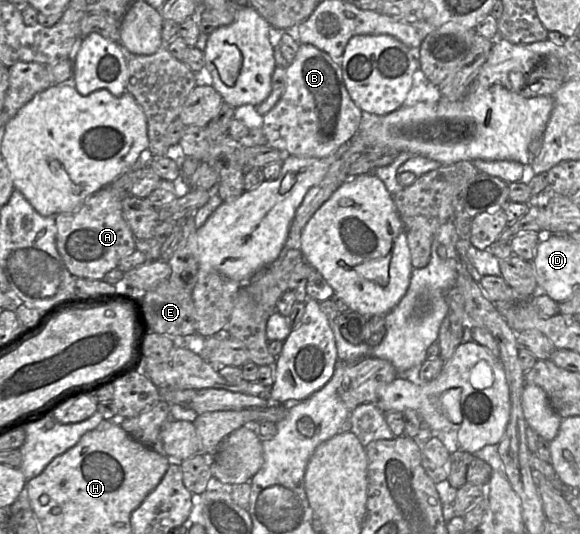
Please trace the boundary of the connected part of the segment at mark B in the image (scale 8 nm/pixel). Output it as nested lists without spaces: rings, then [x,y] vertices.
[[[299,44],[299,49],[292,63],[286,66],[286,87],[277,104],[263,116],[262,131],[266,138],[266,145],[275,148],[285,155],[307,158],[325,158],[336,153],[343,145],[348,145],[352,138],[359,131],[360,122],[363,118],[363,111],[354,103],[344,83],[342,69],[339,60],[333,59],[328,53],[321,51],[310,44]]]

